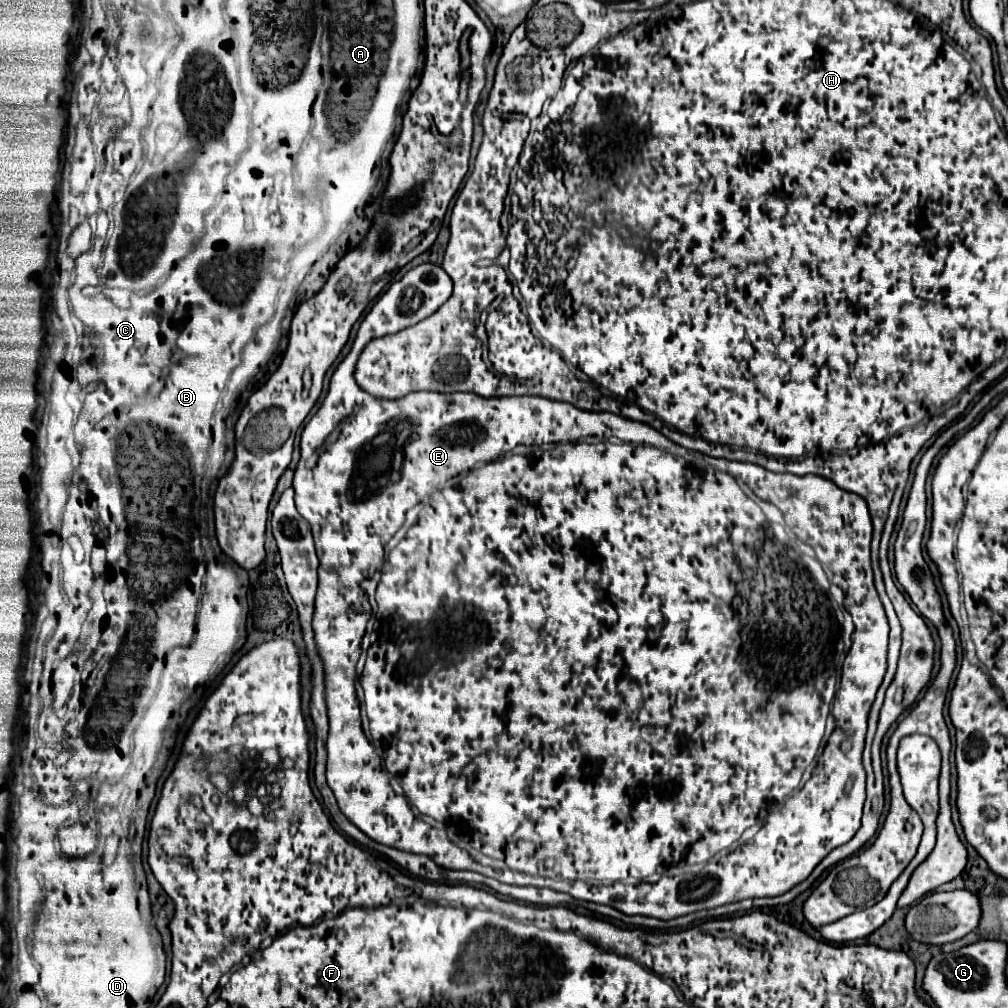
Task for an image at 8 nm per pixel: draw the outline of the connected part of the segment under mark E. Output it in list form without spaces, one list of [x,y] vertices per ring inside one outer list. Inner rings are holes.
[[[420,264],[420,266],[416,266],[416,268],[412,268],[412,270],[408,270],[408,272],[406,272],[406,274],[404,274],[404,276],[402,276],[402,278],[400,278],[400,280],[398,280],[398,282],[394,282],[394,284],[392,284],[392,286],[390,286],[390,288],[388,288],[388,290],[386,290],[386,292],[384,292],[384,294],[382,294],[382,296],[380,296],[380,300],[378,300],[378,302],[376,302],[376,304],[374,304],[374,306],[372,306],[372,310],[370,310],[370,312],[368,312],[368,314],[366,314],[366,316],[364,316],[364,320],[362,320],[362,324],[360,324],[360,328],[358,328],[358,334],[356,334],[356,340],[354,340],[354,344],[352,344],[352,348],[350,348],[350,352],[348,352],[348,356],[346,356],[346,358],[344,358],[344,360],[342,360],[342,362],[340,362],[340,364],[338,364],[338,368],[336,368],[336,370],[334,370],[334,374],[332,374],[332,380],[330,380],[330,390],[328,390],[328,396],[326,396],[326,398],[324,398],[324,402],[322,402],[322,406],[320,406],[320,408],[318,408],[318,412],[316,412],[316,414],[314,414],[314,416],[312,416],[312,418],[310,418],[310,422],[308,422],[308,424],[306,424],[306,428],[304,428],[304,430],[302,430],[302,438],[300,438],[300,460],[298,460],[298,466],[296,466],[296,472],[294,472],[294,482],[292,482],[292,488],[294,488],[294,492],[296,492],[296,508],[298,508],[298,512],[300,512],[300,516],[302,516],[302,518],[306,518],[306,520],[308,520],[308,524],[310,524],[310,528],[312,528],[312,536],[314,536],[314,544],[316,544],[316,554],[318,554],[318,560],[320,560],[320,568],[318,568],[318,594],[316,594],[316,610],[314,610],[314,618],[312,618],[312,628],[314,628],[314,636],[316,636],[316,646],[318,646],[318,652],[320,652],[320,658],[322,658],[322,664],[324,664],[324,684],[326,684],[326,686],[324,686],[324,690],[326,690],[326,692],[324,692],[324,694],[326,694],[326,708],[328,708],[328,740],[326,740],[326,752],[328,752],[328,760],[326,760],[326,780],[328,780],[328,786],[330,786],[330,788],[332,788],[332,792],[334,792],[334,796],[336,796],[336,802],[338,802],[338,808],[340,808],[340,812],[342,812],[342,814],[344,814],[344,816],[348,816],[348,820],[350,820],[350,822],[352,822],[352,824],[356,824],[356,826],[358,826],[358,828],[360,828],[360,830],[362,830],[362,832],[364,832],[364,834],[368,834],[368,836],[370,836],[370,838],[372,838],[372,840],[376,840],[376,842],[380,842],[380,844],[386,844],[386,846],[392,846],[392,848],[396,848],[396,850],[404,850],[404,852],[414,852],[414,854],[426,854],[426,856],[430,856],[430,858],[432,858],[432,860],[434,860],[434,862],[436,862],[436,864],[438,864],[438,866],[442,866],[442,868],[448,868],[448,870],[472,870],[472,872],[478,872],[478,874],[484,874],[484,876],[490,876],[490,878],[496,878],[496,880],[500,880],[500,882],[506,882],[506,884],[516,884],[516,886],[536,886],[536,888],[550,888],[550,890],[556,890],[556,892],[564,892],[564,894],[570,894],[570,896],[572,896],[572,898],[578,898],[578,900],[586,900],[586,902],[596,902],[596,904],[606,904],[606,906],[612,906],[612,908],[616,908],[616,910],[620,910],[620,912],[624,912],[624,914],[642,914],[642,916],[652,916],[652,918],[660,918],[660,920],[672,920],[672,918],[678,918],[678,916],[686,916],[686,914],[692,914],[692,912],[698,912],[698,910],[708,910],[708,908],[716,908],[716,906],[724,906],[724,904],[732,904],[732,902],[738,902],[738,900],[744,900],[744,898],[762,898],[762,896],[780,896],[780,894],[784,894],[784,892],[788,892],[788,890],[792,890],[792,888],[794,888],[794,886],[796,886],[796,884],[800,884],[800,882],[802,882],[802,880],[804,880],[804,878],[808,878],[808,876],[810,876],[810,874],[812,874],[812,870],[814,870],[814,868],[816,868],[816,866],[818,866],[818,864],[820,864],[820,862],[822,862],[822,858],[826,858],[826,856],[828,856],[828,854],[830,854],[830,852],[832,852],[832,850],[834,850],[834,848],[836,848],[836,846],[842,846],[842,844],[846,844],[846,842],[848,842],[848,840],[850,840],[850,838],[852,838],[852,836],[854,836],[854,834],[856,834],[856,830],[858,830],[858,828],[860,828],[860,818],[862,818],[862,806],[864,806],[864,800],[866,800],[866,772],[864,772],[864,766],[862,766],[862,750],[864,750],[864,738],[866,738],[866,728],[868,728],[868,712],[870,712],[870,708],[872,708],[872,702],[874,702],[874,696],[876,696],[876,690],[878,690],[878,688],[880,688],[880,684],[882,684],[882,678],[884,678],[884,674],[886,674],[886,652],[888,652],[888,620],[886,620],[886,614],[884,614],[884,608],[882,608],[882,602],[880,602],[880,598],[878,598],[878,594],[876,594],[876,588],[874,588],[874,580],[872,580],[872,565],[871,565],[871,554],[870,554],[870,544],[871,544],[871,540],[872,540],[872,522],[870,522],[870,514],[868,514],[868,506],[866,506],[866,500],[864,500],[864,498],[862,498],[862,496],[858,496],[858,494],[854,494],[854,492],[846,492],[846,490],[842,490],[842,488],[838,488],[838,486],[836,486],[836,484],[834,484],[834,482],[830,482],[830,480],[828,480],[828,478],[822,478],[822,476],[794,476],[794,474],[774,474],[774,472],[768,472],[768,470],[764,470],[764,468],[762,468],[762,466],[756,466],[756,464],[744,464],[744,462],[730,462],[730,460],[724,460],[724,458],[710,458],[710,456],[704,456],[704,454],[698,454],[698,452],[688,452],[688,450],[684,450],[684,448],[680,448],[680,446],[676,446],[676,444],[674,444],[674,442],[670,442],[670,440],[668,440],[668,438],[666,438],[666,436],[664,436],[664,434],[660,434],[660,432],[658,432],[658,430],[652,430],[652,426],[648,426],[648,424],[644,424],[644,422],[636,422],[636,420],[630,420],[630,418],[624,418],[624,416],[618,416],[618,414],[612,414],[612,412],[586,412],[586,410],[578,410],[578,408],[574,408],[574,406],[572,406],[572,404],[568,404],[568,402],[556,402],[556,400],[548,400],[548,398],[542,398],[542,396],[508,396],[508,398],[482,398],[482,396],[478,396],[478,394],[466,394],[466,392],[456,392],[456,394],[436,394],[436,392],[412,392],[412,394],[408,394],[408,396],[404,396],[404,398],[400,398],[400,400],[378,400],[378,398],[372,398],[372,396],[368,396],[368,394],[366,394],[366,392],[362,392],[362,390],[360,390],[360,388],[358,388],[358,384],[356,384],[356,382],[354,382],[354,376],[352,376],[352,374],[354,374],[354,366],[356,366],[356,360],[358,360],[358,356],[360,356],[360,352],[362,352],[362,348],[364,348],[364,346],[366,346],[366,344],[368,344],[368,342],[370,342],[370,340],[372,340],[372,338],[378,338],[378,336],[386,336],[386,334],[394,334],[394,332],[400,332],[400,330],[404,330],[404,328],[408,328],[408,326],[414,326],[414,324],[416,324],[416,322],[420,322],[420,320],[424,320],[424,318],[426,318],[426,316],[430,316],[430,314],[432,314],[432,312],[436,312],[436,310],[438,310],[438,308],[440,308],[440,306],[442,306],[442,304],[444,304],[444,302],[446,302],[446,300],[448,300],[448,298],[450,298],[450,294],[452,294],[452,280],[450,280],[450,276],[448,276],[448,274],[446,274],[446,272],[444,272],[444,270],[442,270],[442,268],[440,268],[440,266],[436,266],[436,264]],[[402,424],[414,424],[414,438],[410,438],[410,440],[406,440],[406,444],[404,444],[404,450],[402,450]],[[770,523],[782,523],[782,524],[783,524],[783,523],[784,523],[784,528],[785,528],[785,530],[784,530],[784,540],[780,540],[780,538],[778,538],[778,534],[774,534],[774,528],[772,528],[772,526],[770,526]],[[478,530],[480,530],[480,532],[482,532],[482,536],[486,536],[486,538],[480,538],[480,540],[478,540],[478,542],[476,542],[476,544],[470,544],[470,542],[468,542],[468,540],[466,540],[466,536],[468,536],[468,532],[478,532]],[[772,572],[782,572],[782,574],[778,574],[778,576],[776,576],[776,578],[772,578]],[[436,574],[446,574],[446,586],[442,586],[442,588],[436,588],[436,586],[424,586],[424,584],[426,584],[426,578],[428,578],[428,576],[432,576],[432,584],[436,584],[436,580],[438,580],[438,578],[436,578]],[[738,586],[740,586],[740,620],[738,620],[738,610],[736,610],[736,594],[738,594]],[[832,600],[835,600],[835,601],[836,601],[836,602],[837,602],[837,603],[838,603],[838,604],[840,604],[840,606],[841,606],[841,607],[844,607],[844,608],[846,608],[846,610],[848,610],[848,612],[850,612],[850,616],[852,616],[852,622],[854,622],[854,634],[852,634],[852,648],[850,648],[850,650],[848,650],[848,654],[846,654],[846,660],[844,660],[844,666],[842,666],[842,678],[840,678],[840,688],[838,688],[838,692],[836,692],[836,682],[838,682],[838,678],[836,678],[836,676],[838,676],[838,674],[836,674],[836,664],[834,664],[834,654],[836,654],[836,646],[838,646],[838,640],[840,640],[840,624],[838,624],[838,620],[836,620],[836,614],[834,614],[834,602],[832,602]],[[377,604],[378,604],[378,612],[376,612],[376,622],[374,622],[374,630],[372,630],[372,634],[370,634],[370,642],[372,642],[372,646],[370,646],[370,648],[368,648],[368,658],[366,658],[366,664],[364,664],[364,672],[362,672],[362,676],[360,676],[360,684],[362,684],[362,688],[364,688],[364,698],[366,698],[366,716],[368,716],[368,720],[370,720],[370,734],[372,734],[372,738],[374,738],[374,740],[376,740],[376,742],[380,742],[380,746],[382,746],[382,758],[384,758],[384,764],[386,764],[386,770],[388,770],[388,772],[390,772],[390,774],[394,774],[394,776],[396,776],[396,780],[398,780],[398,782],[400,782],[400,786],[402,786],[402,788],[404,788],[404,796],[406,796],[406,798],[408,798],[408,800],[410,800],[410,802],[406,802],[406,798],[396,798],[396,792],[394,792],[394,790],[392,790],[392,786],[390,786],[390,782],[388,782],[388,776],[386,776],[386,774],[384,774],[384,770],[382,770],[382,760],[380,760],[380,756],[378,756],[378,754],[376,754],[376,750],[374,750],[374,746],[372,746],[372,744],[370,744],[370,742],[368,742],[368,738],[366,738],[366,734],[364,734],[364,730],[362,730],[362,720],[360,720],[360,708],[358,708],[358,700],[356,700],[356,688],[354,688],[354,686],[356,686],[356,662],[358,662],[358,656],[360,656],[360,642],[362,642],[362,636],[364,636],[364,632],[366,632],[366,624],[368,624],[368,620],[370,620],[370,616],[372,616],[372,612],[373,612],[373,614],[374,614],[374,613],[375,613],[375,611],[376,611],[376,609],[377,609]],[[418,610],[420,610],[420,612],[422,612],[422,610],[424,610],[424,616],[422,616],[422,618],[428,618],[428,620],[414,620],[414,618],[416,618],[416,614],[420,614],[420,612],[418,612]],[[834,692],[836,692],[836,700],[834,700],[834,706],[832,706],[832,714],[834,714],[834,722],[836,722],[836,730],[834,730],[834,732],[832,732],[832,734],[830,734],[830,738],[828,738],[828,744],[826,744],[826,748],[824,748],[824,752],[822,752],[822,756],[820,756],[820,758],[819,758],[819,756],[816,756],[816,752],[818,752],[818,750],[819,750],[819,747],[820,747],[820,746],[821,746],[821,741],[822,741],[822,738],[823,738],[823,736],[824,736],[824,726],[826,726],[826,718],[828,718],[828,712],[830,712],[830,704],[832,704],[832,696],[834,696]],[[764,785],[772,785],[772,787],[771,787],[771,788],[770,788],[770,793],[769,793],[769,794],[768,794],[768,792],[764,792]],[[652,874],[658,874],[658,876],[660,876],[660,880],[656,880],[656,882],[648,882],[648,876],[652,876]]]

